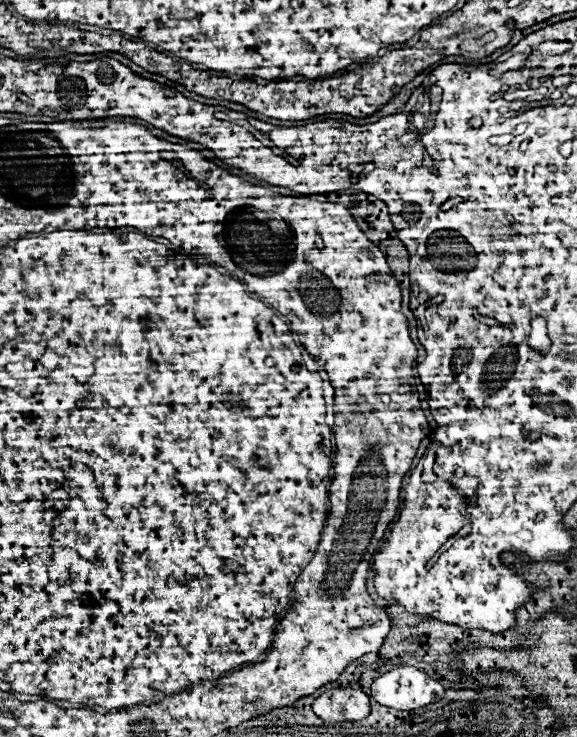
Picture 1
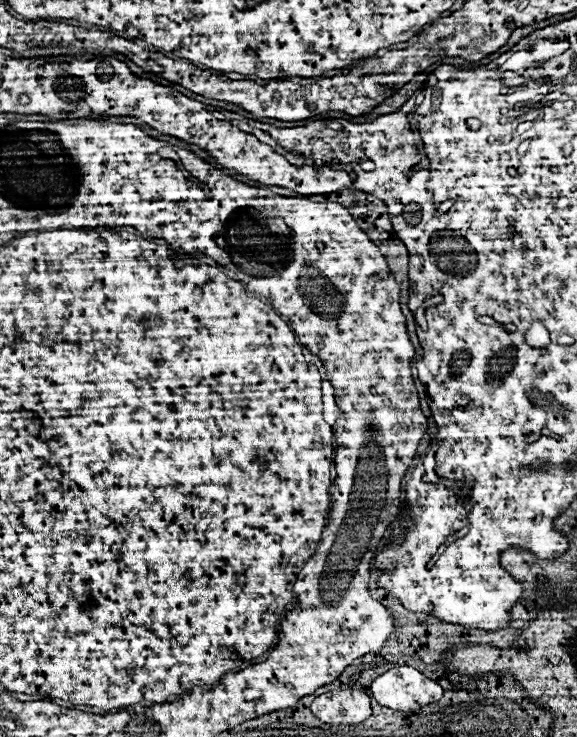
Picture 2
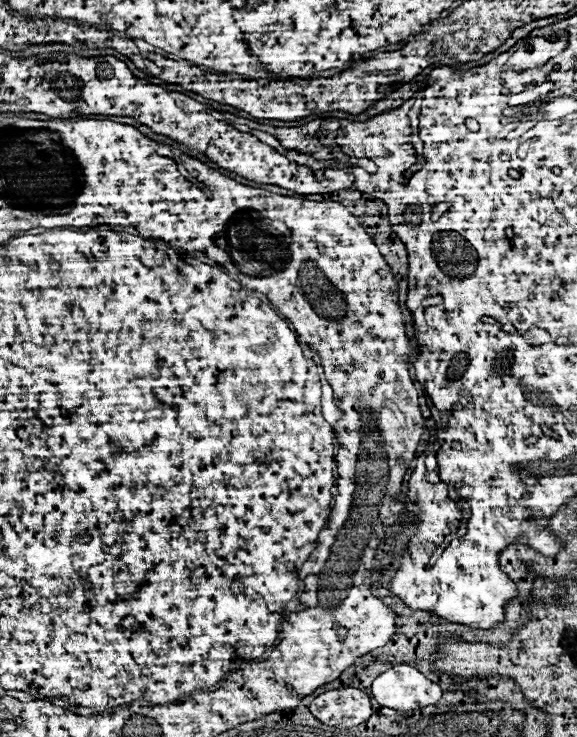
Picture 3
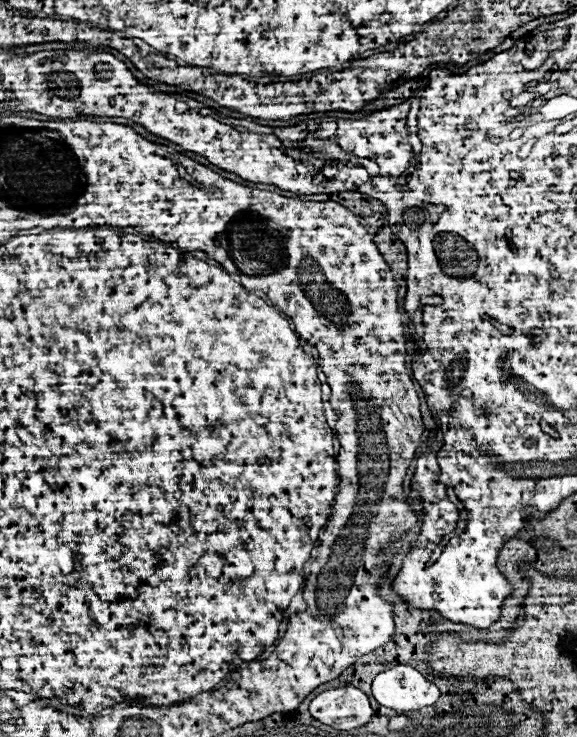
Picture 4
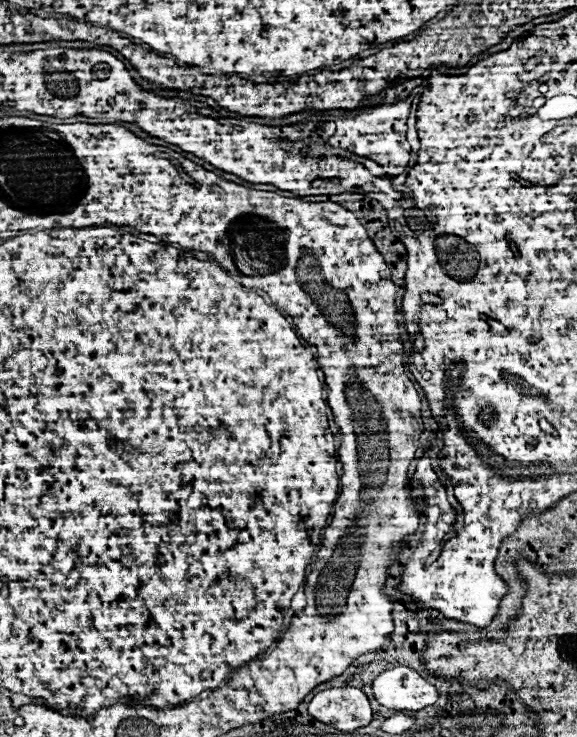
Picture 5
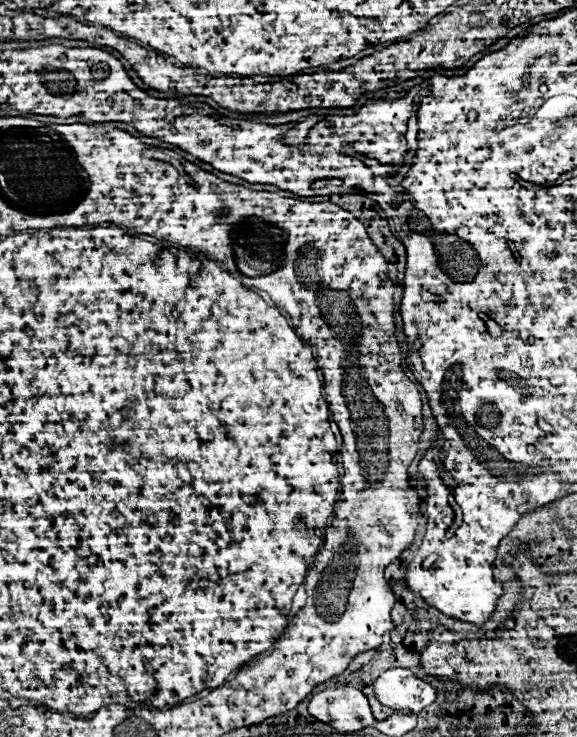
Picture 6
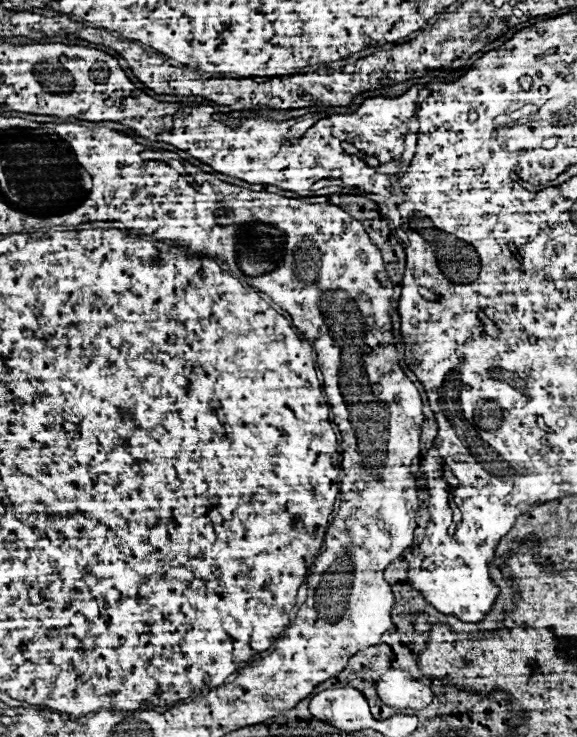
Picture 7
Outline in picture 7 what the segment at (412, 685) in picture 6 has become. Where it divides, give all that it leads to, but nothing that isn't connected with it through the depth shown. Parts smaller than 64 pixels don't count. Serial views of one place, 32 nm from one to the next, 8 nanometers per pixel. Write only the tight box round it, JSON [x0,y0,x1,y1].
[376,670,434,710]

